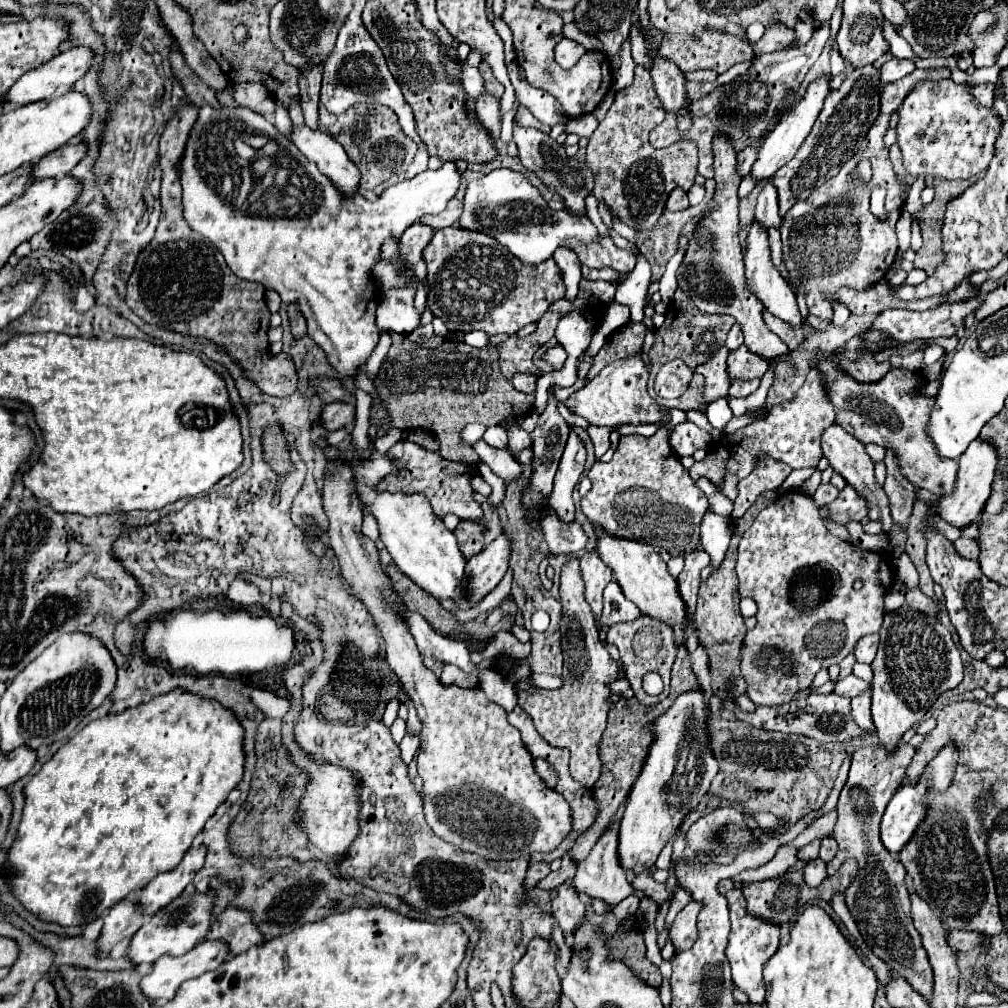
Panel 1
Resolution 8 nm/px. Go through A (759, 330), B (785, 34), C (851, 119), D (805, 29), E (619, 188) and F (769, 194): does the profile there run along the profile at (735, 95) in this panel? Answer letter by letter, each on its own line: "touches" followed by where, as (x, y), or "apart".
A: touches (713, 149)
B: touches (773, 51)
C: apart
D: touches (808, 40)
E: touches (697, 151)
F: apart

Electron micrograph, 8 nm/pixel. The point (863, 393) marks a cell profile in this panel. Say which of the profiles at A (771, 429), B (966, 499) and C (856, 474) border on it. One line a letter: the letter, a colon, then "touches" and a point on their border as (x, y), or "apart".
A: touches (825, 393)
B: touches (942, 493)
C: touches (849, 433)

